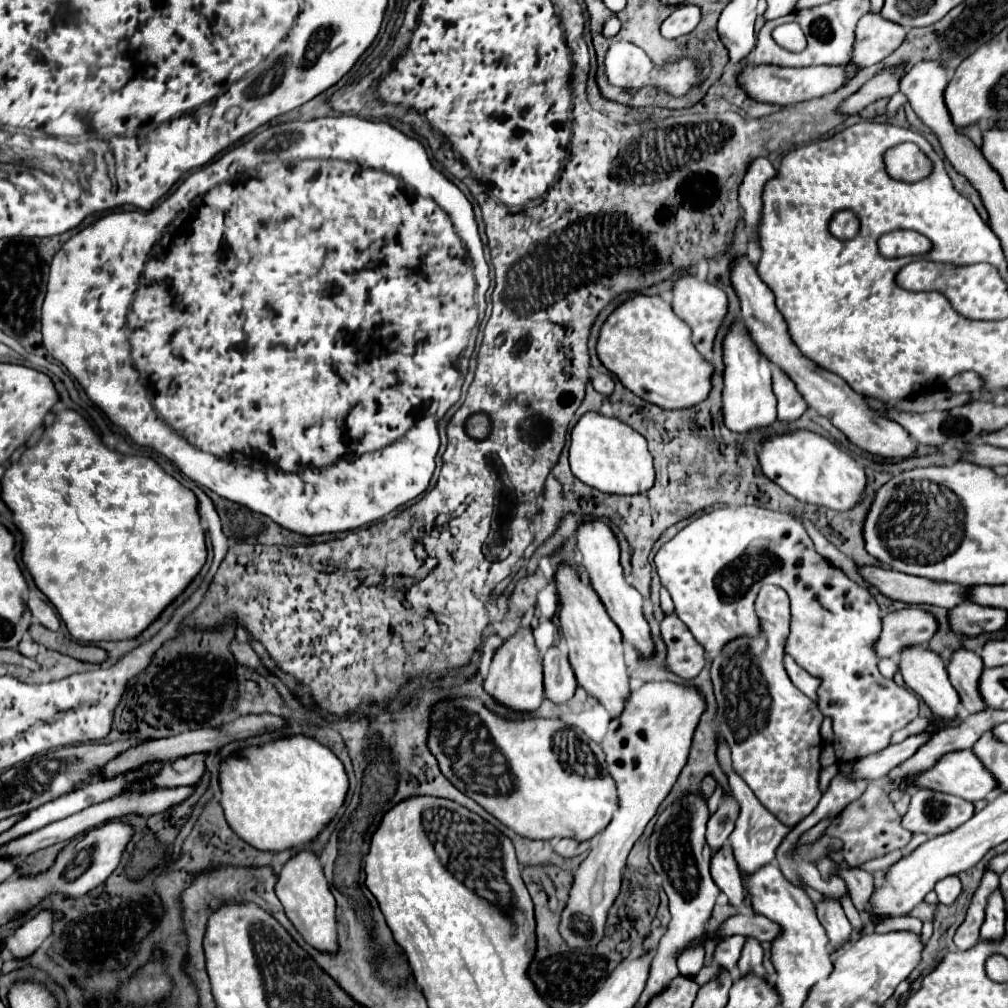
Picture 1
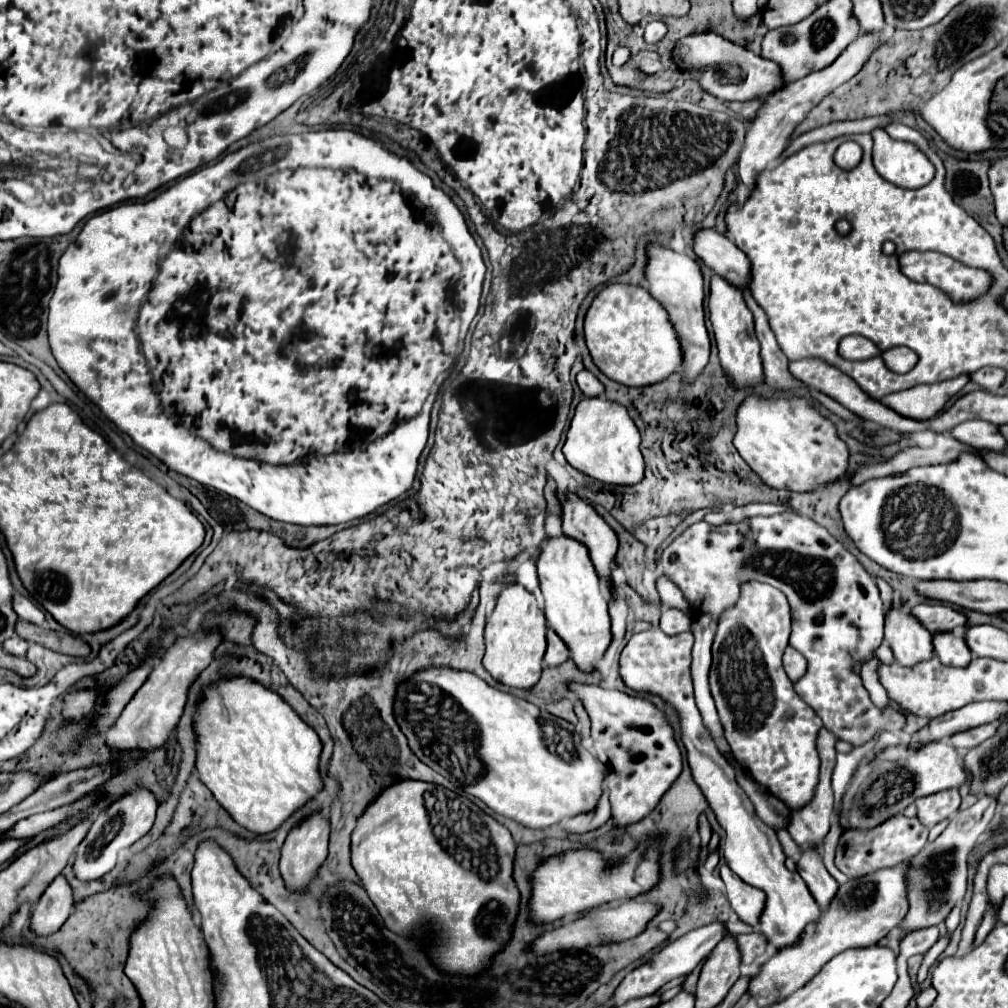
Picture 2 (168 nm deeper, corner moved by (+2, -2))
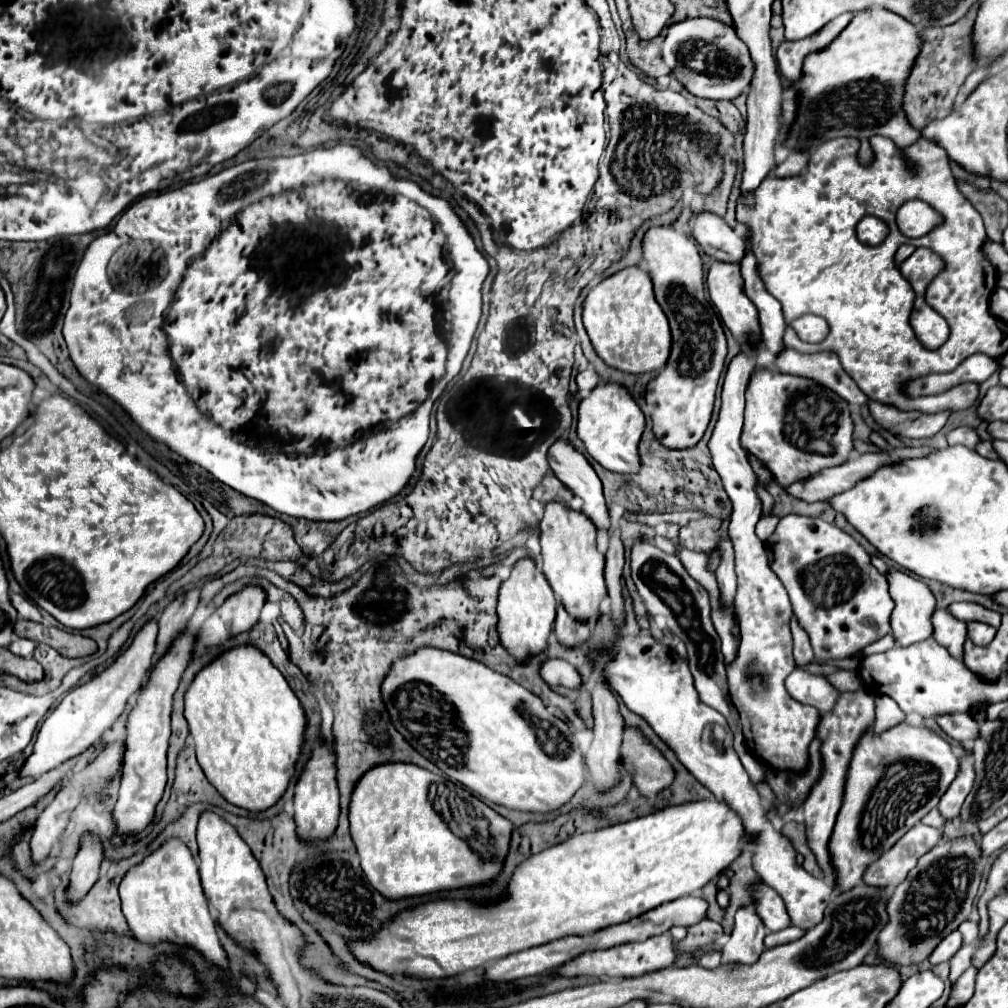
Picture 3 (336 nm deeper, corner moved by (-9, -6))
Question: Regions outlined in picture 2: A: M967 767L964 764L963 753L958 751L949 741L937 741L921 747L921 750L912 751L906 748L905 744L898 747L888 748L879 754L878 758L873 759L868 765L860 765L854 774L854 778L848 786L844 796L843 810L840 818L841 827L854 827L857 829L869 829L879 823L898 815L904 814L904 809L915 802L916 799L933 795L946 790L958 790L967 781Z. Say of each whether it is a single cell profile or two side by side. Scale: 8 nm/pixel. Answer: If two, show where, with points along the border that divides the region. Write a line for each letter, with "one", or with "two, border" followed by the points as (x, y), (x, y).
A: one

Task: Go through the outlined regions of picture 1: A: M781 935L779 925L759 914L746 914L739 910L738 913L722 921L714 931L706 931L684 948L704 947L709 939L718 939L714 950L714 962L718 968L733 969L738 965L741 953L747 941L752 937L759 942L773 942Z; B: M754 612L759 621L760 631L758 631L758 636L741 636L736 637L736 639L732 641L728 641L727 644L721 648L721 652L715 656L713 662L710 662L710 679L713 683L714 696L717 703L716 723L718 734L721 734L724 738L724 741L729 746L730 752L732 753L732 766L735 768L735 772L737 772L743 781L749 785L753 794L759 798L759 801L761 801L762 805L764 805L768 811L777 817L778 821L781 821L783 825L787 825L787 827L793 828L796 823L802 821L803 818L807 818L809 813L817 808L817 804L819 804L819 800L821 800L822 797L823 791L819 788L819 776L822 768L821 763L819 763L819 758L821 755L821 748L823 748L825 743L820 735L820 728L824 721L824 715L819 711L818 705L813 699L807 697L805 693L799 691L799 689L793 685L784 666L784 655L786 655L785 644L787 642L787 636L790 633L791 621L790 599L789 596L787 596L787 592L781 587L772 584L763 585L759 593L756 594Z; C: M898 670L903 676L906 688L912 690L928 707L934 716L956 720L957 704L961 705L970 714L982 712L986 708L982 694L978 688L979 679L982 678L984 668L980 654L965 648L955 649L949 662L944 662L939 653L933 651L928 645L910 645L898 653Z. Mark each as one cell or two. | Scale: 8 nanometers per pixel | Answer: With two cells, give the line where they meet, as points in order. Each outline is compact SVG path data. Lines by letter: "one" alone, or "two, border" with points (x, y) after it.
A: two, border (746, 938), (742, 934), (733, 934), (718, 940)
B: one
C: two, border (946, 662), (945, 668), (950, 684), (959, 699)

